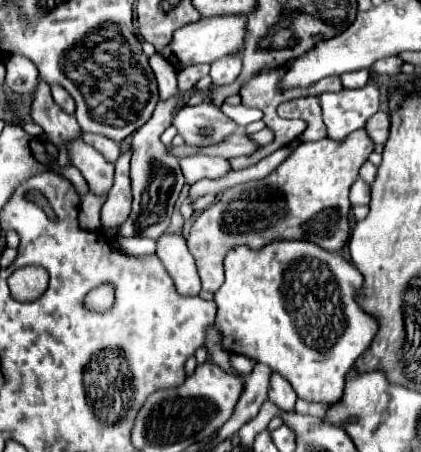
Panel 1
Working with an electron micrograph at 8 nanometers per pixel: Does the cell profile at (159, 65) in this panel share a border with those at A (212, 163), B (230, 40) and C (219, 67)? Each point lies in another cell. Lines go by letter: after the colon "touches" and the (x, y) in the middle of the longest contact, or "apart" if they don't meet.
A: apart
B: touches (168, 61)
C: apart

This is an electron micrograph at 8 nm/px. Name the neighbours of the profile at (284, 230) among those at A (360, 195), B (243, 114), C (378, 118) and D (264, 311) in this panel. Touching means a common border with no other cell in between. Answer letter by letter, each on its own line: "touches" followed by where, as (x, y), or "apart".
A: touches (349, 191)
B: apart
C: touches (368, 136)
D: touches (264, 246)

